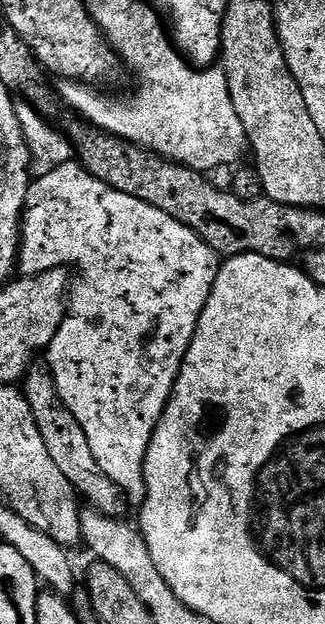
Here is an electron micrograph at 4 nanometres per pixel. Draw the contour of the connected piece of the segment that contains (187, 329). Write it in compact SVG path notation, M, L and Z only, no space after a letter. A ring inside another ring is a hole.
M73 161L66 165L58 165L54 173L37 175L29 182L28 196L24 206L24 214L20 221L20 257L18 271L21 276L37 275L46 273L50 269L68 267L76 263L74 282L70 287L70 294L66 299L66 314L54 341L46 349L46 366L52 372L54 385L58 389L58 397L74 413L78 425L82 425L82 433L86 433L86 441L90 441L90 449L94 449L94 457L98 465L102 465L102 473L118 485L125 500L129 504L139 505L146 497L146 481L144 480L144 462L148 446L152 440L154 429L162 417L162 413L168 404L168 398L172 396L172 390L176 384L178 373L182 369L182 361L192 344L192 338L196 332L198 321L202 317L202 309L214 289L214 281L220 272L221 256L216 254L198 233L186 229L182 221L170 217L170 213L162 213L162 209L154 209L154 205L146 205L146 201L138 201L138 197L126 197L126 193L118 193L118 189L110 189L98 177L94 177L79 162Z

